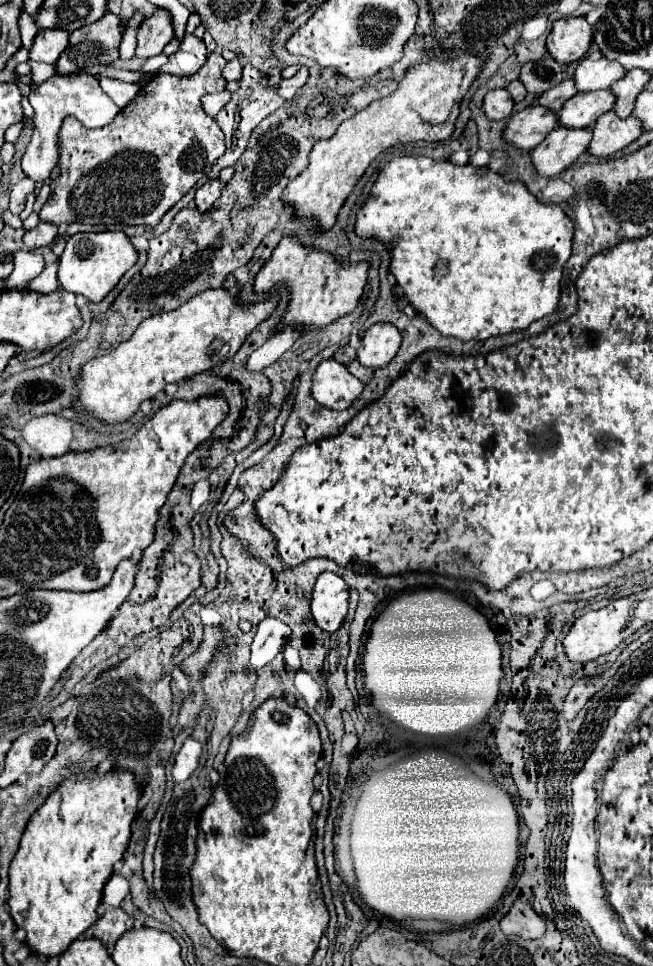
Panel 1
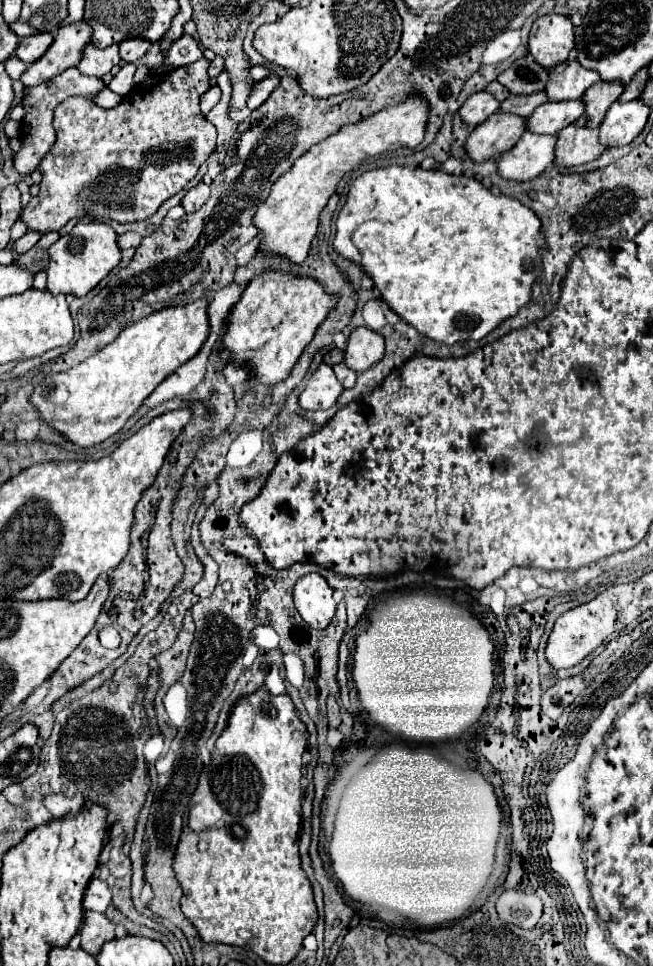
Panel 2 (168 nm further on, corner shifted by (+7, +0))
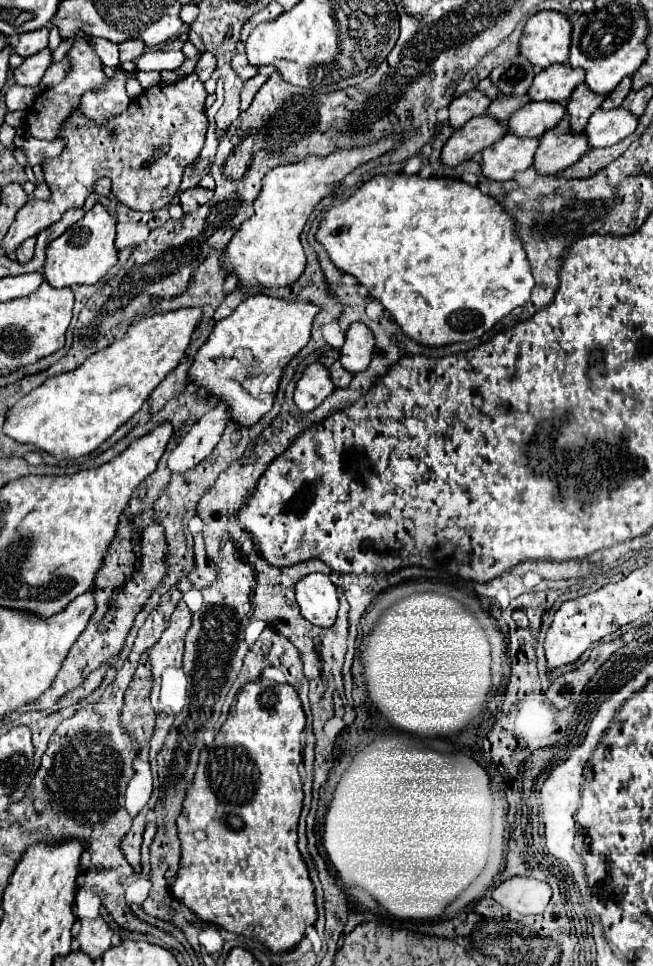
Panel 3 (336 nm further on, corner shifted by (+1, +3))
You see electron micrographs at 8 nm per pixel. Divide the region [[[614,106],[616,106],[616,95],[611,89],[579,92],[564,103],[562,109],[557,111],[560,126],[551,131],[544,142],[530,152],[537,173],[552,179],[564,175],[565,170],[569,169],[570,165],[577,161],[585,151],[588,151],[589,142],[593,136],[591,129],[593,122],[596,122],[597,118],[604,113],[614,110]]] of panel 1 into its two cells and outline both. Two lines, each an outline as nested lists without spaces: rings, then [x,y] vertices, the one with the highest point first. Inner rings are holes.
[[[611,89],[579,92],[558,113],[560,126],[569,129],[591,128],[604,113],[614,110],[616,95]]]
[[[558,126],[530,152],[537,173],[552,179],[564,175],[565,170],[588,151],[592,136],[592,129],[588,127],[569,129]]]

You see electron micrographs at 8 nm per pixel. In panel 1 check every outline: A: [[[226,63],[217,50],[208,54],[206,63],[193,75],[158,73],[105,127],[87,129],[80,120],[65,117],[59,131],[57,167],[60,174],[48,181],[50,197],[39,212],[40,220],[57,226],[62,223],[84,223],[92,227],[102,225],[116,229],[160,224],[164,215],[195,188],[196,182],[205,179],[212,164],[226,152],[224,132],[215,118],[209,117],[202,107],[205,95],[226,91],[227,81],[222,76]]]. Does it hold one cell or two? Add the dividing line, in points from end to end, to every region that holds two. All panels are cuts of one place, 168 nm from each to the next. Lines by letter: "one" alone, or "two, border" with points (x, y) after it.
A: one

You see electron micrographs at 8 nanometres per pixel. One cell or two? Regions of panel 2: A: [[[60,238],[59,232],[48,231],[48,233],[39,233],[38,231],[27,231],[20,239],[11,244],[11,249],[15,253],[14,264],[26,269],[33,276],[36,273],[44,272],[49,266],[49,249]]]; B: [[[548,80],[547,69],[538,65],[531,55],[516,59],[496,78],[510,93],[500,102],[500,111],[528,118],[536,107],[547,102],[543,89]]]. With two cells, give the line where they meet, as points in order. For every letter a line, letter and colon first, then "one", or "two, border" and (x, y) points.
A: two, border (42, 234), (27, 250), (16, 256)
B: two, border (542, 92), (526, 94), (510, 94)

